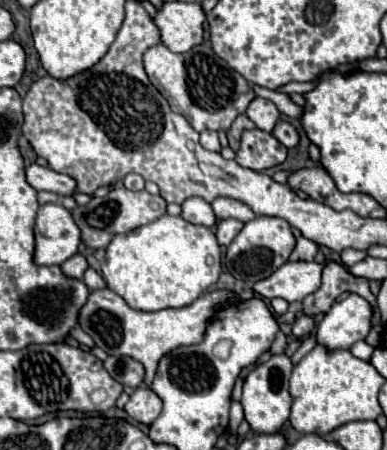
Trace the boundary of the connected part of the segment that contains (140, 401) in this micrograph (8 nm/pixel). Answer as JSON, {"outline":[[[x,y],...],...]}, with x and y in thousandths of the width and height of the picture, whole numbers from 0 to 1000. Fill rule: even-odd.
{"outline":[[[362,858],[351,871],[336,880],[326,907],[320,907],[341,929],[351,929],[367,942],[393,942],[408,920],[419,916],[419,889],[408,876],[398,876],[388,862]]]}

